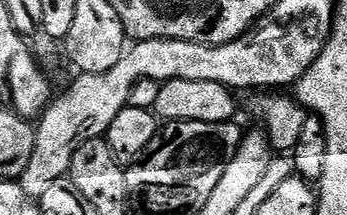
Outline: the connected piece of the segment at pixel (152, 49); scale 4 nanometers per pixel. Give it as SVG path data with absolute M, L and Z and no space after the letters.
M272 23L259 25L255 29L249 30L247 34L240 35L234 41L214 45L208 43L191 43L181 39L142 39L135 45L129 46L124 55L106 73L94 73L93 75L77 74L76 80L65 89L64 92L57 94L49 102L48 110L40 116L36 127L36 140L34 141L34 157L30 157L30 165L18 180L24 194L29 197L38 197L46 193L54 181L65 178L70 169L70 161L74 157L76 147L83 139L99 139L107 136L110 129L110 121L122 113L122 109L128 106L130 89L139 79L156 79L162 83L167 83L169 79L185 79L186 81L214 81L221 83L224 87L239 89L239 87L288 87L291 88L308 72L308 68L313 59L318 54L318 48L314 41L306 39L306 46L302 49L293 49L288 52L288 37L286 33L278 33L276 40L272 39Z

